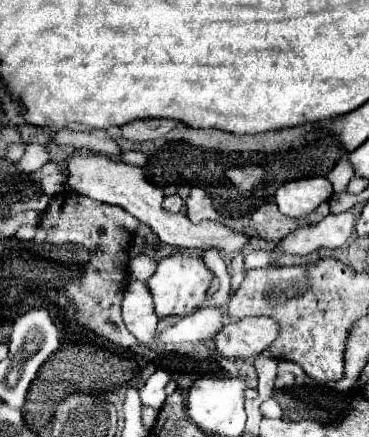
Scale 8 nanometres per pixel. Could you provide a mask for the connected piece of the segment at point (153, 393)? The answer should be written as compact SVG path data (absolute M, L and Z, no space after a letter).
M155 370L153 376L149 376L149 380L139 388L139 396L143 406L149 406L153 410L161 410L163 402L165 402L165 384L169 382L169 374L163 370Z

